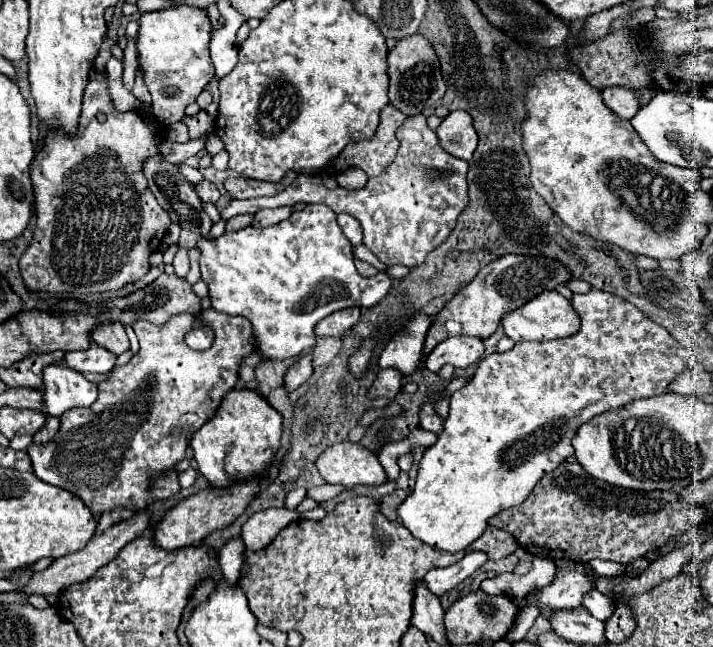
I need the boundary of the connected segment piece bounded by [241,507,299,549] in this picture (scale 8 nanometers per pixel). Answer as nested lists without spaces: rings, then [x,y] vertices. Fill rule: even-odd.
[[[285,507],[281,509],[265,509],[249,517],[249,521],[243,525],[243,541],[247,549],[263,549],[267,543],[273,541],[273,537],[285,529],[289,523],[297,521],[299,513],[289,511]]]

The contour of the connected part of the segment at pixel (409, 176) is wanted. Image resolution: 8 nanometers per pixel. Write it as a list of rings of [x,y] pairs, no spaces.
[[[413,115],[399,127],[397,133],[401,147],[395,161],[387,167],[385,173],[367,181],[363,189],[347,191],[343,187],[327,189],[321,183],[319,175],[299,175],[283,193],[275,197],[259,197],[247,201],[231,201],[225,209],[221,209],[221,219],[231,219],[243,213],[255,215],[261,209],[275,209],[283,205],[295,203],[325,203],[335,213],[349,213],[359,219],[363,227],[365,245],[387,265],[421,265],[435,249],[441,245],[451,229],[459,213],[467,207],[467,161],[449,155],[435,135],[425,123],[423,115]]]

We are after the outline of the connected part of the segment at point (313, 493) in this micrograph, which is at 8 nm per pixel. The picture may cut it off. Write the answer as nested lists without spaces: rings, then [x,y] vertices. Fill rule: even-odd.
[[[321,485],[321,487],[315,487],[315,489],[309,489],[307,491],[307,497],[313,497],[317,503],[323,503],[327,499],[333,499],[335,495],[343,493],[345,487],[343,485]],[[339,489],[339,491],[337,491]]]

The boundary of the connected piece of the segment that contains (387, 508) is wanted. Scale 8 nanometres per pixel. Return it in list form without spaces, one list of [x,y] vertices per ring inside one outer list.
[[[401,489],[391,493],[391,495],[387,495],[387,497],[383,497],[381,499],[381,513],[387,515],[387,519],[397,521],[399,519],[397,517],[397,507],[405,501],[405,497],[407,497],[407,491],[401,491]]]

